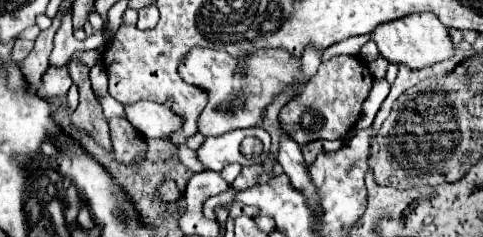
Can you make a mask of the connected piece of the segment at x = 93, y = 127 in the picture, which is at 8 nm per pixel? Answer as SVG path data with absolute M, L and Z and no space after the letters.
M70 61L70 75L72 75L72 81L78 85L79 91L78 109L72 115L72 123L80 131L88 133L106 151L110 151L112 145L110 145L109 121L94 95L89 72L90 69L84 64Z

